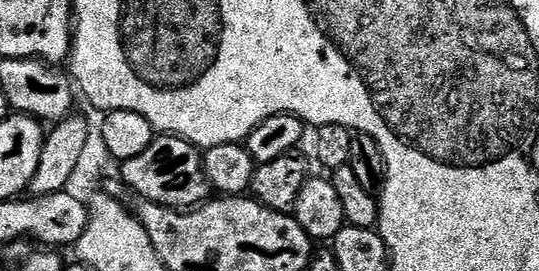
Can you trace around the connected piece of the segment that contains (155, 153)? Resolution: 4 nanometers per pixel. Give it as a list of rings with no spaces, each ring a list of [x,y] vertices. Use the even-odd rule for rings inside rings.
[[[173,134],[153,137],[146,152],[123,162],[122,181],[136,198],[145,198],[172,210],[190,210],[209,201],[210,198],[201,147]]]

